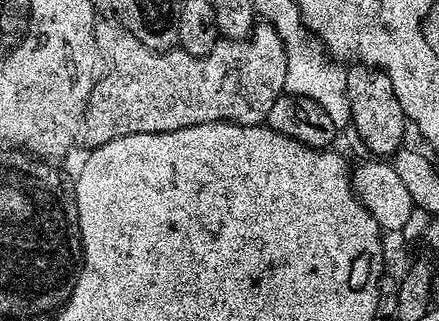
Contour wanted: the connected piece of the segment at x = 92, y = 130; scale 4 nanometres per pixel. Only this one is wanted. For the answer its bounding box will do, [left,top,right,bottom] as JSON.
[82,21,286,148]

